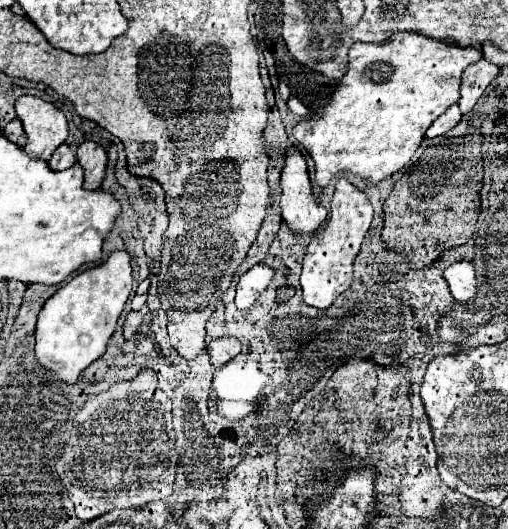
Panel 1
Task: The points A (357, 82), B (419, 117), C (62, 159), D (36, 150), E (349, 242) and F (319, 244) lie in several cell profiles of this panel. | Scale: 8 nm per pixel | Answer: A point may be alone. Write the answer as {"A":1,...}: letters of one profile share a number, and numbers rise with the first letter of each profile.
{"A":1,"B":1,"C":2,"D":3,"E":4,"F":4}

